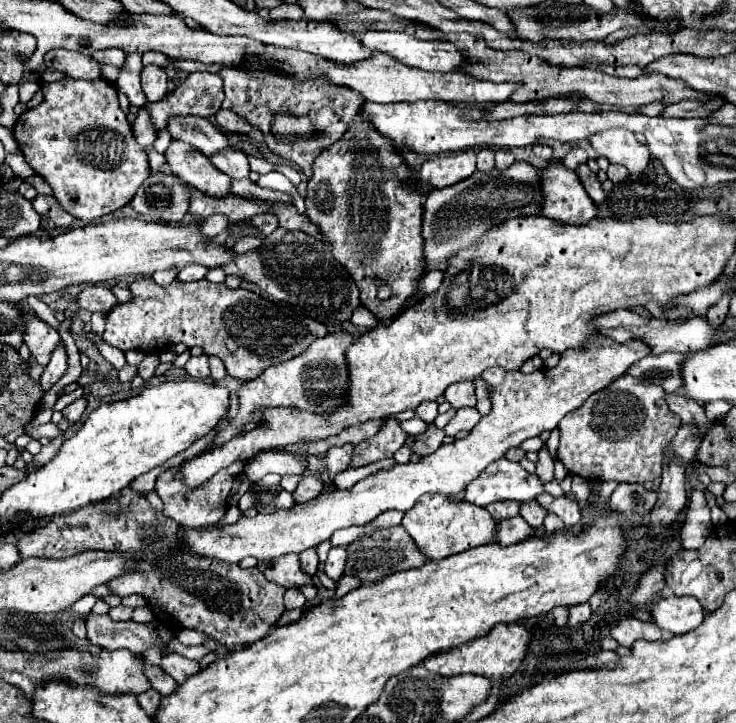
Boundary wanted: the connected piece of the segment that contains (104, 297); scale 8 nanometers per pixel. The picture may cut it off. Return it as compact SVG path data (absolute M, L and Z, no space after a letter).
M91 284L77 296L77 308L89 312L107 312L113 308L113 304L117 304L117 298L105 284Z

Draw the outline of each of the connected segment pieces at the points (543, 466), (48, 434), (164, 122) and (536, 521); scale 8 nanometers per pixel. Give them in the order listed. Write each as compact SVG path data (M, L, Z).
M547 450L539 452L539 460L535 462L535 466L537 466L537 476L541 478L541 482L553 480L553 458Z
M49 422L49 424L43 424L43 426L39 426L39 428L35 428L33 432L31 432L31 436L33 438L57 438L57 436L63 436L63 430L59 430L53 422Z
M193 72L161 102L145 104L145 108L151 116L151 124L157 130L165 130L169 126L171 116L215 116L219 110L219 98L223 98L223 82L219 74Z
M523 502L521 504L521 512L519 512L525 522L531 526L531 528L541 528L543 526L543 520L547 516L547 510L539 504L539 502Z

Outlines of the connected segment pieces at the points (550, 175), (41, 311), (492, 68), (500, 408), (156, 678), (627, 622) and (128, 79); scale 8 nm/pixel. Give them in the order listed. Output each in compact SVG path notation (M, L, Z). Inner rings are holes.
M551 162L545 170L543 214L555 222L583 226L597 216L597 204L589 198L577 174L561 162Z
M29 296L25 302L27 302L27 306L29 306L41 320L45 320L47 324L51 324L53 328L59 328L59 322L57 322L55 314L49 310L49 306L47 306L45 302L41 302L37 296Z
M455 34L447 36L443 40L451 40L457 46L461 46L469 54L469 66L465 66L467 74L473 74L481 80L491 82L521 82L525 86L525 92L515 92L511 96L513 102L533 102L533 100L547 100L557 96L569 96L579 94L595 104L603 106L615 106L615 108L633 108L641 104L649 104L655 100L663 100L665 104L673 104L685 98L705 98L701 92L685 86L685 82L677 82L673 78L665 78L663 74L649 74L639 78L617 78L603 74L593 68L583 66L551 66L549 62L541 60L539 56L527 54L527 52L499 52L487 48L487 44L481 38L473 38L469 34ZM533 98L533 100L523 100Z
M597 336L593 338L593 346L589 346L589 350L569 350L569 354L561 354L561 360L555 368L547 370L537 370L533 374L523 374L517 370L517 374L509 374L505 370L485 370L485 374L481 374L485 378L485 382L489 382L489 386L493 388L491 394L491 412L487 416L483 416L477 426L469 432L469 436L465 436L463 440L455 440L451 444L441 444L439 450L435 450L433 454L425 456L421 462L413 464L397 464L391 470L379 470L367 478L363 478L361 482L357 482L353 488L349 490L333 490L333 492L325 492L305 504L295 504L289 510L275 510L271 514L257 514L253 518L241 516L235 524L217 524L211 528L203 528L203 530L185 530L181 536L181 550L193 556L201 556L201 558L211 558L211 560L223 560L223 562L231 562L237 564L241 562L245 556L255 556L257 560L267 560L267 558L277 558L289 552L303 552L307 548L315 548L319 542L329 540L331 534L339 528L347 528L347 526L363 526L371 520L375 520L381 512L385 510L401 510L407 512L409 508L413 508L413 504L419 500L419 496L433 492L433 494L445 494L445 496L453 496L459 490L467 488L467 484L477 478L477 474L481 470L485 470L491 462L499 460L505 456L507 450L519 446L523 440L539 436L543 430L553 430L561 418L569 412L573 412L575 408L579 408L585 398L589 398L589 394L603 390L605 386L609 386L615 378L619 378L621 374L625 374L625 370L639 362L641 358L645 358L649 354L649 346L645 346L645 342L627 342L627 344L619 344L611 338L603 338Z
M147 664L147 666L145 666L145 674L149 674L149 680L153 682L153 688L155 688L161 696L169 696L169 694L175 692L175 688L177 688L177 686L175 686L175 680L173 680L169 674L165 674L161 668Z
M625 616L625 618L611 630L611 636L613 636L621 646L631 648L633 642L635 642L637 638L641 638L641 622L639 622L637 618Z
M127 54L125 66L123 66L119 78L115 80L115 88L121 94L125 94L133 106L143 106L147 102L145 94L141 90L141 84L139 84L141 68L143 68L141 66L141 54Z

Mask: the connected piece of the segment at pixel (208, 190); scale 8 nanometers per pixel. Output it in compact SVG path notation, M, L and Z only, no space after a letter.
M171 140L165 158L171 172L177 174L185 184L211 196L225 196L229 192L231 178L217 170L211 160L193 146L181 140Z

